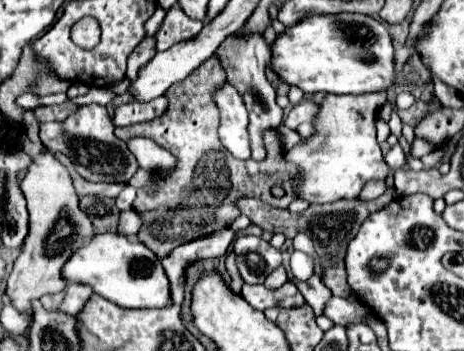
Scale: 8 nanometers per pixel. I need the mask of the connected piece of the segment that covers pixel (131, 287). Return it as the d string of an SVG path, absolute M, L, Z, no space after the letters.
M97 233L85 247L81 247L63 269L67 281L81 281L93 287L93 291L119 307L145 307L159 309L171 305L169 279L163 271L161 259L141 245L129 241L119 233Z

